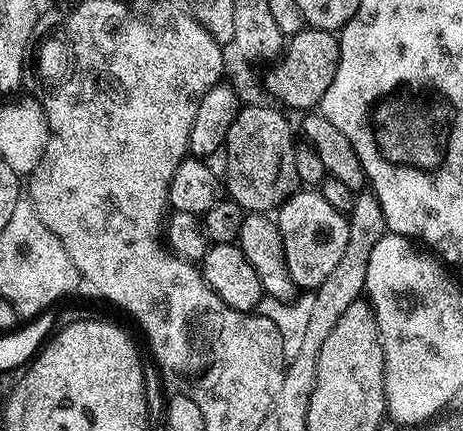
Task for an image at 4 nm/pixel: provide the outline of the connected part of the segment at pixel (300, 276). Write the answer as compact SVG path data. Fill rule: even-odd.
M300 189L279 206L276 220L284 240L285 263L295 288L313 291L332 273L349 242L347 216L342 214L316 189Z

